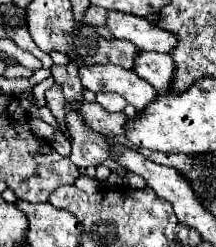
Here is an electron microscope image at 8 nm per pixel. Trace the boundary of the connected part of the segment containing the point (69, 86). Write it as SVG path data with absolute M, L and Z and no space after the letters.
M68 60L66 66L52 66L52 78L56 80L56 84L62 86L62 92L68 104L74 104L74 100L76 102L82 100L84 86L80 82L78 64L74 60Z

